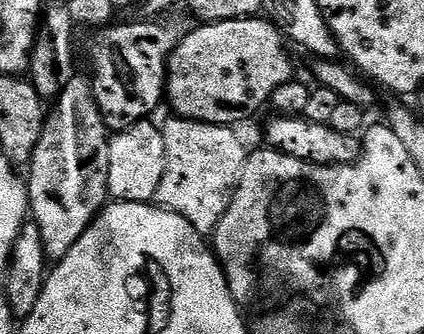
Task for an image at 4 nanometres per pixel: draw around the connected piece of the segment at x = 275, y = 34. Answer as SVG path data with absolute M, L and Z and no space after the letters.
M263 16L225 20L196 25L192 34L187 34L175 43L175 50L167 62L166 101L176 115L191 118L194 122L218 122L220 126L231 126L251 118L262 106L270 103L273 92L281 84L292 81L291 58L287 55L288 43L274 22Z

